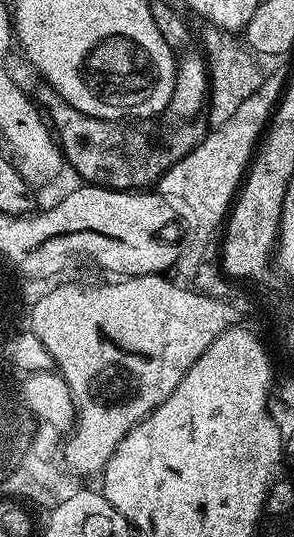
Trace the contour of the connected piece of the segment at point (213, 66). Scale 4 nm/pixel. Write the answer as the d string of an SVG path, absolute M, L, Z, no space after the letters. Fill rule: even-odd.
M204 24L201 31L200 50L205 56L209 73L209 94L207 96L207 123L210 128L227 125L227 120L259 89L263 70L256 63L254 52L234 32L225 31L213 24ZM238 39L238 40L237 40ZM254 59L254 60L253 60Z

